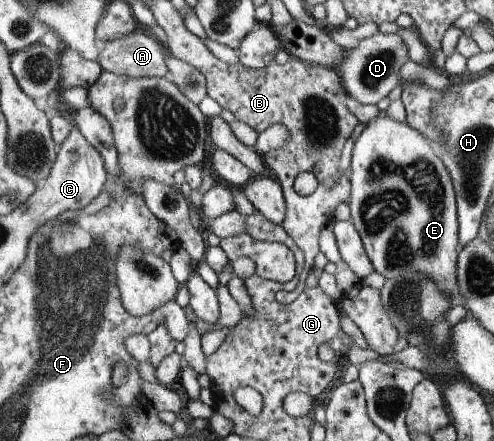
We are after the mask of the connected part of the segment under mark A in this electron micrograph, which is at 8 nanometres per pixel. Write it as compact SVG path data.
M130 32L125 36L99 44L98 63L103 69L116 75L132 77L171 78L167 69L166 56L168 47L157 38L145 32Z

